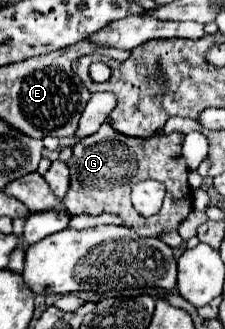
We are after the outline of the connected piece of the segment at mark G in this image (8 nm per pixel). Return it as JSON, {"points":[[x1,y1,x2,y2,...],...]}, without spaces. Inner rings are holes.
{"points":[[103,122,101,128,81,138,73,146,73,156,67,162,71,168,71,186,67,196,63,198,63,204,69,214,113,214,123,220,123,226,133,228,139,236,159,236,171,230,177,230,179,224,187,218,187,214,193,210,193,194,191,186,187,182,187,162,181,156,183,146,183,134,165,134,157,132,149,138,129,138,125,134,117,134,109,122],[141,180,157,180,165,184,165,200,161,210,155,216,143,218,133,206,131,206,131,188,133,184]]}

